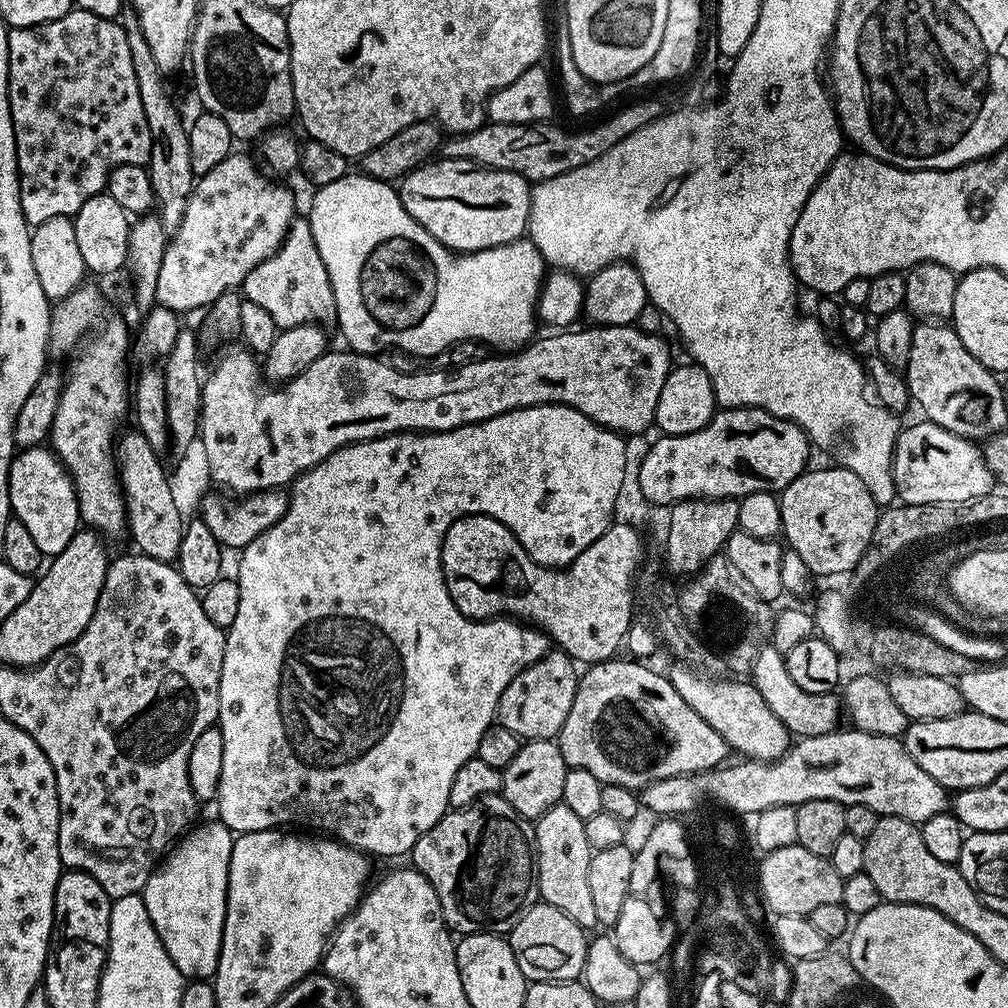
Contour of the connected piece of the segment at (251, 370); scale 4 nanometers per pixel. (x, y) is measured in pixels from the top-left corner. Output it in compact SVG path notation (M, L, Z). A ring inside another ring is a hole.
M640 326L587 327L582 329L581 332L560 330L555 334L548 334L552 336L542 337L543 335L541 335L511 354L488 354L492 356L486 357L485 360L472 360L469 364L464 364L461 368L454 369L453 372L447 372L444 368L438 369L437 372L399 372L398 369L391 368L388 364L383 364L380 358L372 354L351 350L343 350L344 352L328 350L325 351L323 356L319 356L317 360L310 362L310 366L306 366L306 370L302 370L302 374L298 374L283 386L269 386L266 383L257 357L247 347L221 347L218 352L220 357L217 358L216 365L212 368L212 373L209 376L207 373L203 377L200 390L200 427L198 436L205 443L207 457L210 458L212 484L216 486L221 484L221 489L227 490L232 494L251 494L268 489L283 488L291 485L292 481L302 473L309 472L311 468L318 466L318 462L330 458L330 454L334 454L339 448L345 448L363 440L373 440L379 436L390 436L393 432L449 432L467 424L477 424L483 420L489 420L498 414L512 412L515 408L533 408L539 404L561 404L567 408L573 408L582 414L586 414L600 427L609 428L612 432L619 432L628 438L638 435L639 432L646 431L648 427L651 429L656 419L658 394L662 394L662 386L666 386L666 378L674 367L674 359L672 360L671 354L668 353L667 342L660 336L651 336L650 333L643 332Z

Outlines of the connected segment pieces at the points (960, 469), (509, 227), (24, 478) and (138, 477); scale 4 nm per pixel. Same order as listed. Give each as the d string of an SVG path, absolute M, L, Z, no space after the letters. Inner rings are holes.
M919 422L920 424L912 424L901 427L900 436L896 439L896 452L892 456L892 477L894 478L894 486L896 487L897 497L905 504L924 504L924 503L942 503L942 502L964 502L970 498L978 498L980 495L991 493L994 488L994 479L992 472L987 468L984 461L984 453L973 441L962 438L958 434L954 434L950 430L942 430L942 426L937 424L929 424L927 422Z
M437 159L399 181L402 206L435 240L457 252L477 252L509 244L525 235L532 189L523 176L481 168L468 160Z
M51 447L26 448L17 451L12 458L8 475L11 515L34 537L38 550L46 558L62 554L70 538L81 531L80 507L72 477L64 469L64 463Z
M138 430L119 437L115 445L118 479L124 493L124 508L128 511L127 531L143 555L158 562L175 561L186 520L179 516L170 495L169 473L160 465L161 457L151 448L150 442Z

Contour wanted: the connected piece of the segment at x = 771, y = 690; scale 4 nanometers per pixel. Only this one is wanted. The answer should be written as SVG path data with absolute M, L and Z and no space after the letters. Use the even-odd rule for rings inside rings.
M766 646L755 653L752 664L751 683L766 698L766 706L778 714L778 718L788 727L789 733L793 737L803 738L805 736L817 736L827 732L837 731L836 724L842 718L842 700L839 695L827 692L826 694L810 694L790 678L790 670L786 670L784 654L773 648ZM756 660L756 661L755 661Z

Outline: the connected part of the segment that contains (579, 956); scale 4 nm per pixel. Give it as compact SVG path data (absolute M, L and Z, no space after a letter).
M538 902L516 923L510 933L510 943L514 958L518 958L518 970L522 970L525 980L579 981L584 974L589 937L585 929L578 927L562 910L549 904Z

